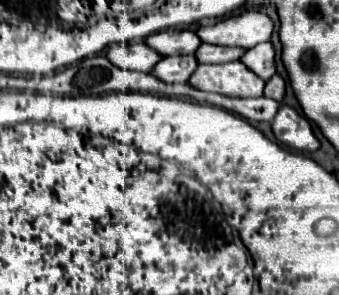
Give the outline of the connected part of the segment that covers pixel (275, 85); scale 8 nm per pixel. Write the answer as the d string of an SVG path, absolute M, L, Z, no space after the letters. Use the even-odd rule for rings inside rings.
M276 74L276 76L272 76L272 78L266 82L264 96L268 96L268 98L272 98L272 100L282 102L282 98L284 98L284 88L286 88L284 80L282 80L282 78Z

